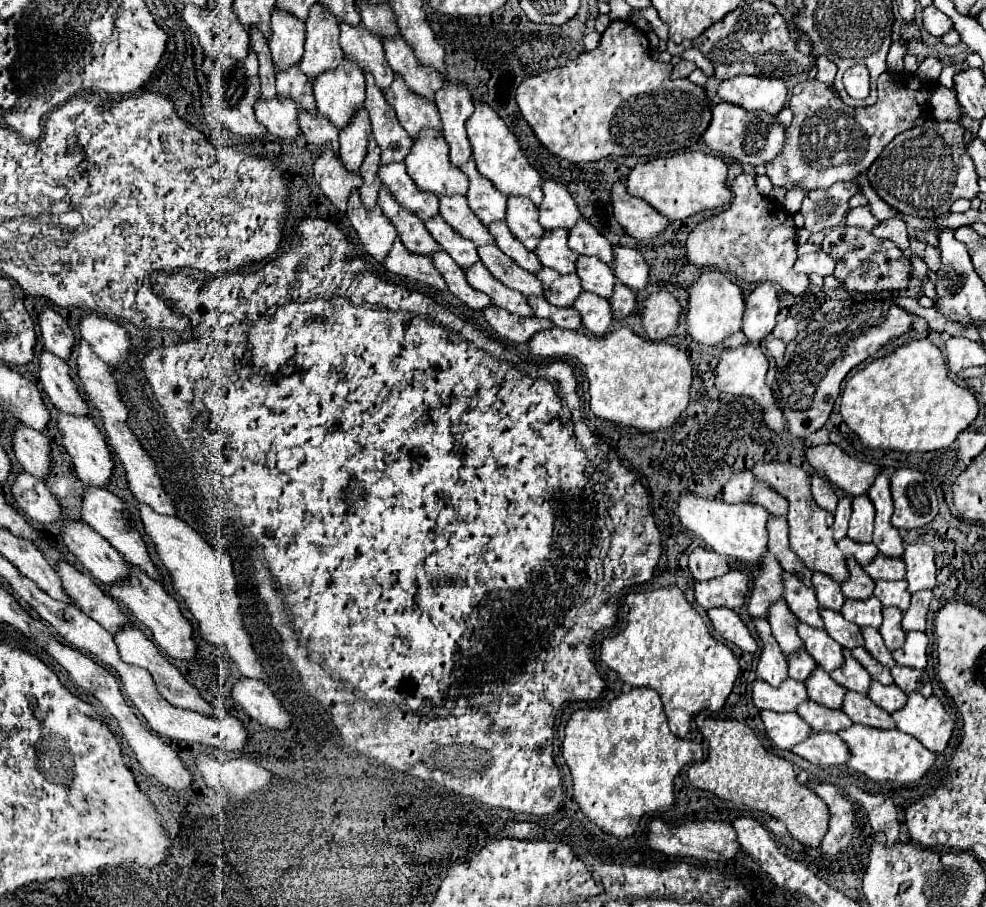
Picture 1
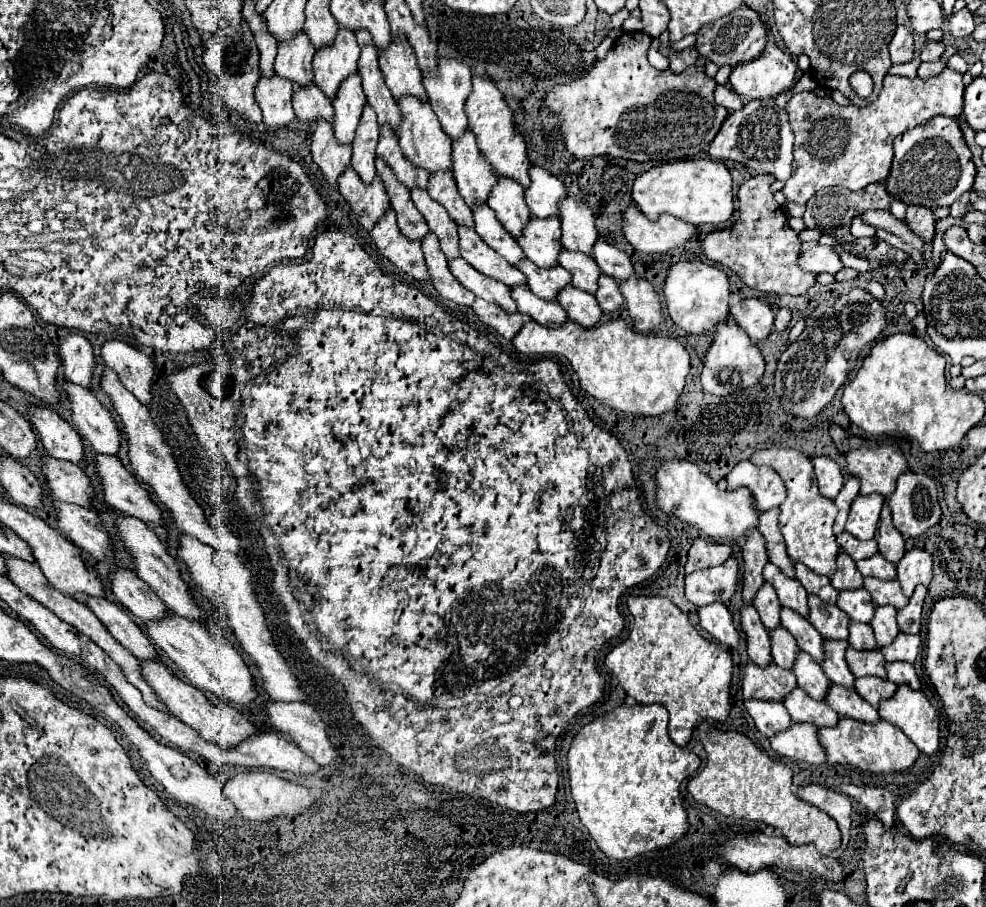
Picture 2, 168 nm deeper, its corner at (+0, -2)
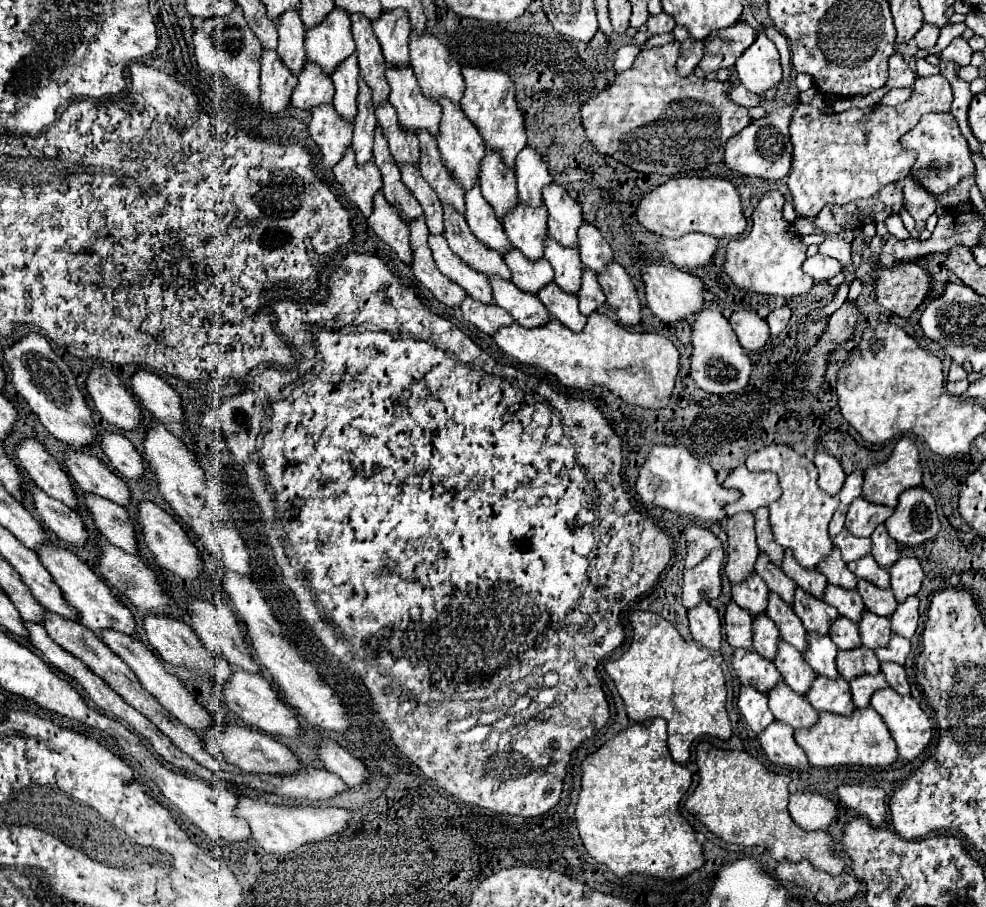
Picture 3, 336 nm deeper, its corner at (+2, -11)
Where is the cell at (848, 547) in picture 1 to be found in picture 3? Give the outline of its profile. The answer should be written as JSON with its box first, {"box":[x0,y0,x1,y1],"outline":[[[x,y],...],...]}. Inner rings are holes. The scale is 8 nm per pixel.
{"box":[832,528,870,562],"outline":[[[846,528],[836,538],[832,538],[832,542],[834,542],[834,546],[840,548],[844,562],[852,562],[870,552],[870,538],[858,538]]]}

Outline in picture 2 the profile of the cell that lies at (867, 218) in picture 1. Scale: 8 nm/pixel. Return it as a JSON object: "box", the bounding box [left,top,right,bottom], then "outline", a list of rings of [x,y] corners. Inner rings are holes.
{"box":[860,209,924,253],"outline":[[[882,209],[882,211],[864,211],[864,213],[860,215],[860,219],[862,219],[864,223],[872,225],[874,229],[884,229],[884,231],[900,237],[904,243],[908,243],[910,247],[918,249],[920,253],[924,251],[924,243],[922,243],[918,237],[914,237],[914,233],[906,227],[904,221],[892,217],[890,211],[886,211],[886,209]]]}

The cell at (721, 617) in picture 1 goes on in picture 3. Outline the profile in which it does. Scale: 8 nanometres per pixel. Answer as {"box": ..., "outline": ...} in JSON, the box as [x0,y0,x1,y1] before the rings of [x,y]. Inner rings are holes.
{"box":[688,602,720,650],"outline":[[[708,602],[690,608],[688,622],[692,638],[698,644],[710,650],[720,650],[720,616]]]}

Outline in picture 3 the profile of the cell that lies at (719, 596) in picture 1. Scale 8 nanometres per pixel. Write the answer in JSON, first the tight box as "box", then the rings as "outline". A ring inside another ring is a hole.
{"box":[682,548,724,608],"outline":[[[714,548],[700,564],[684,570],[682,598],[686,608],[694,608],[702,600],[714,600],[720,596],[720,570],[724,562],[724,550]]]}

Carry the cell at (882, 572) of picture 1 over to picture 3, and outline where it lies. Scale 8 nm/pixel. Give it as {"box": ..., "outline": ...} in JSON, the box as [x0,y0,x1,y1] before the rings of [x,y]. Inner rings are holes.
{"box":[848,554,890,588],"outline":[[[866,554],[866,556],[862,556],[854,562],[848,562],[848,570],[852,570],[858,578],[864,578],[864,580],[876,584],[878,588],[888,588],[890,586],[888,570],[880,568],[870,554]]]}

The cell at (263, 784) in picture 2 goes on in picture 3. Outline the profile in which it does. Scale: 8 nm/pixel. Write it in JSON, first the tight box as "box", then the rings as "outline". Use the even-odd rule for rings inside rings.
{"box":[236,798,352,854],"outline":[[[240,798],[236,816],[248,820],[252,828],[252,838],[270,854],[290,854],[302,848],[306,842],[324,842],[330,836],[340,836],[352,822],[352,814],[344,808],[318,808],[318,806],[276,806],[258,802],[252,798]],[[308,838],[308,840],[306,840]]]}

